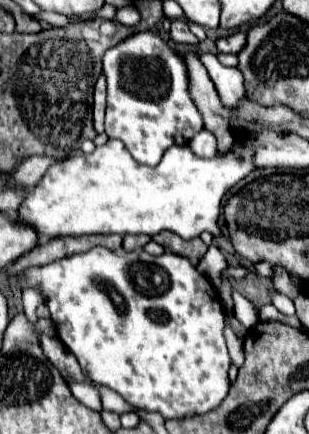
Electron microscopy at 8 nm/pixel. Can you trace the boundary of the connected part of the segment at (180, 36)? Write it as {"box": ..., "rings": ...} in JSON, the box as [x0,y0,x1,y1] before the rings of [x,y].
{"box":[169,19,199,45],"rings":[[[173,19],[173,21],[171,21],[171,31],[169,31],[169,35],[171,35],[171,39],[177,41],[177,43],[191,43],[191,45],[199,43],[197,37],[189,31],[187,21],[183,21],[183,19]]]}

